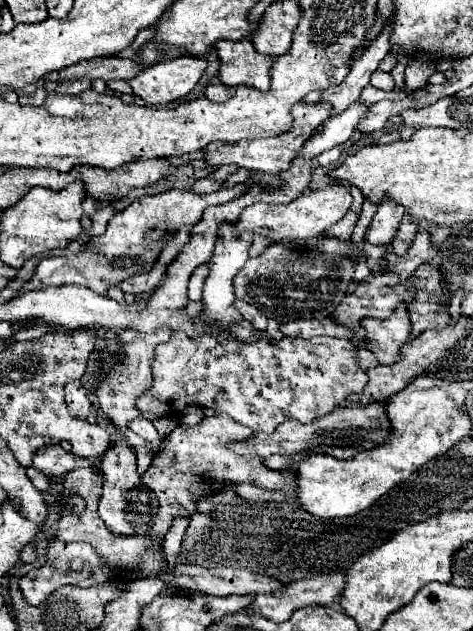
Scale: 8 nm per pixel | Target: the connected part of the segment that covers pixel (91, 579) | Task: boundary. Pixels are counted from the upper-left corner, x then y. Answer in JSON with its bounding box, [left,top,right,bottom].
[20,540,114,606]

